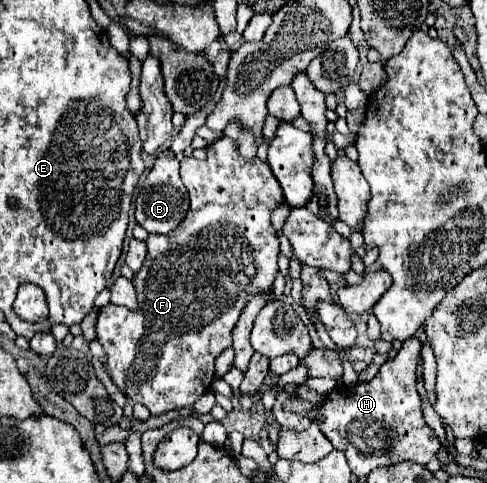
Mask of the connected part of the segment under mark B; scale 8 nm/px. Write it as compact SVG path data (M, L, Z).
M162 151L152 167L152 171L146 175L142 183L142 195L136 195L136 221L148 231L148 233L162 233L168 235L174 231L188 211L188 191L184 183L180 181L178 173L178 159L170 151Z

